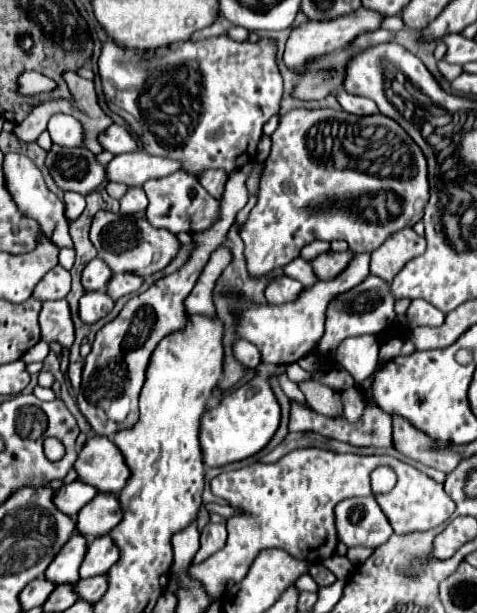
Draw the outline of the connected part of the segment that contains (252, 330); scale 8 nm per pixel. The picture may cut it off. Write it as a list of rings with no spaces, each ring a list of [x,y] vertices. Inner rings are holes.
[[[355,253],[355,259],[351,259],[351,263],[345,267],[343,275],[337,275],[335,279],[329,281],[319,281],[315,283],[315,287],[305,287],[303,295],[299,295],[295,303],[281,303],[281,305],[253,303],[247,301],[241,293],[233,293],[233,291],[223,293],[223,297],[237,305],[235,333],[241,339],[253,343],[261,351],[263,363],[295,363],[319,343],[323,335],[327,303],[335,295],[359,285],[367,275],[369,275],[369,253]]]

